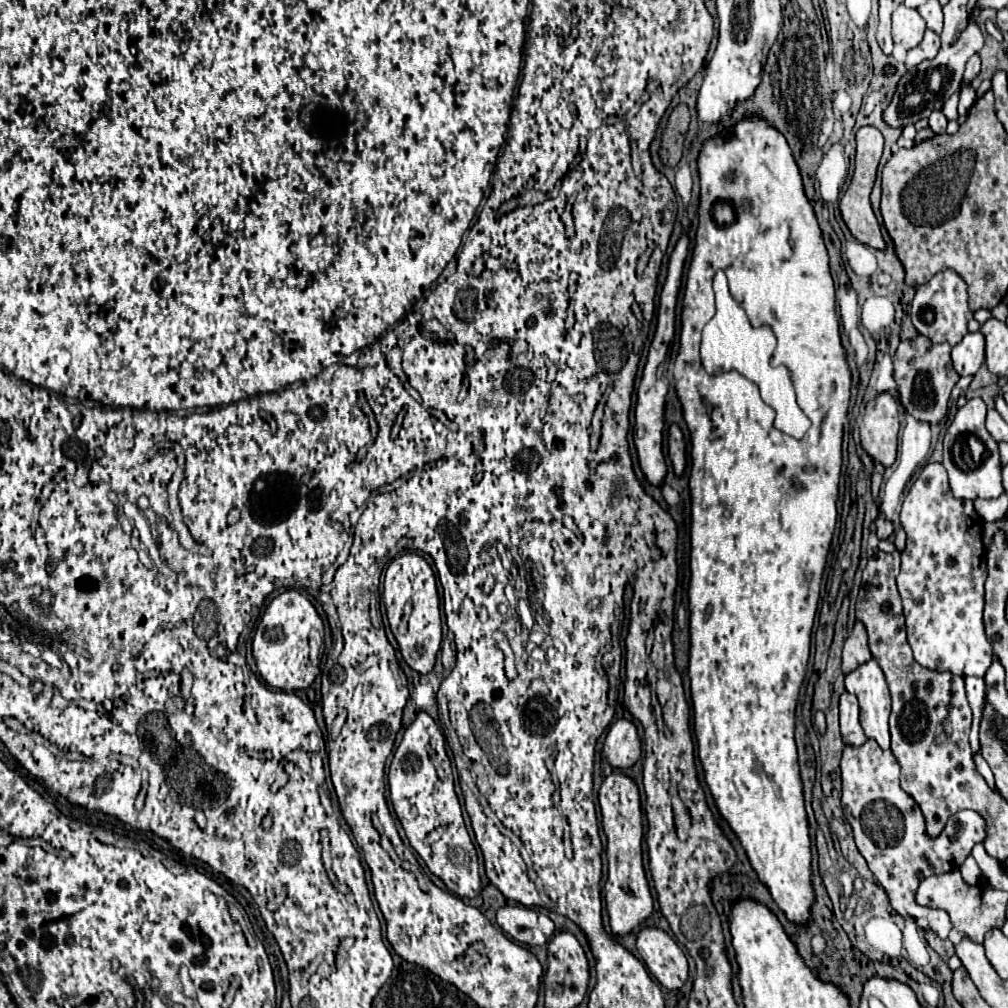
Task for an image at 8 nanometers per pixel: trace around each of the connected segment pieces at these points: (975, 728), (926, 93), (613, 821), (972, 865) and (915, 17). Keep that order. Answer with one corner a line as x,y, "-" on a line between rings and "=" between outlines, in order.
965,677
965,691
973,714
969,742
974,756
980,750
979,727
981,721
981,709
985,703
985,681
981,677
=
969,21
967,29
961,33
957,43
953,43
949,47
941,47
935,59
919,63
915,69
907,71
907,75
901,77
901,81
897,85
897,91
893,95
893,101
883,115
885,121
891,127
905,127
905,125
913,125
917,119
929,117
933,109
941,109
945,97
951,97
953,93
959,91
959,85
963,81
965,63
981,47
983,47
983,35
979,31
979,25
975,21
=
617,771
609,775
599,789
599,807
603,817
603,829
607,833
607,861
609,861
609,877
605,883
605,907
609,913
611,931
623,937
629,935
653,913
653,899
641,857
643,827
641,827
639,791
633,779
=
971,855
963,861
963,865
959,867
959,871
961,871
963,879
965,879
969,885
977,885
977,881
979,881
979,877
981,877
981,869
979,869
979,865
975,863
975,859
973,859
=
903,3
893,11
893,41
905,49
913,49
921,43
925,33
925,21
917,9
909,9

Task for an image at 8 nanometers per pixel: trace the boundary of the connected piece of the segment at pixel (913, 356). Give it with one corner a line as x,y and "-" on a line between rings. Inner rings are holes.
917,335
913,339
903,341
897,347
893,363
895,363
895,381
901,395
901,405
905,407
905,411
919,421
939,423
947,415
951,389
959,381
955,367
951,367
951,345
949,343
935,345
925,335

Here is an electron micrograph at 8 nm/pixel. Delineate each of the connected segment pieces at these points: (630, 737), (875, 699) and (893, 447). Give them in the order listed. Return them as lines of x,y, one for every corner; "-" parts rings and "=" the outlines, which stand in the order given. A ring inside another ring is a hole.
619,719
609,727
603,753
615,769
627,769
641,757
641,739
631,721
=
875,659
857,667
845,677
845,689
859,699
859,719
865,735
879,743
881,749
890,749
889,719
891,695
883,677
883,671
=
879,393
865,405
861,417
861,445
873,461
891,467
895,461
900,430
897,401
889,393

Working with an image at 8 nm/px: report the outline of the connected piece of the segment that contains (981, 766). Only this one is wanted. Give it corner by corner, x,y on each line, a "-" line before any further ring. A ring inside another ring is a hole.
977,755
975,757
975,763
977,763
977,769
979,769
979,773
985,777
985,781
987,781
987,785
991,787
991,789
995,789
995,783
993,783
993,773
991,773
991,769
989,769
989,765
985,763
985,759
981,757
981,755

